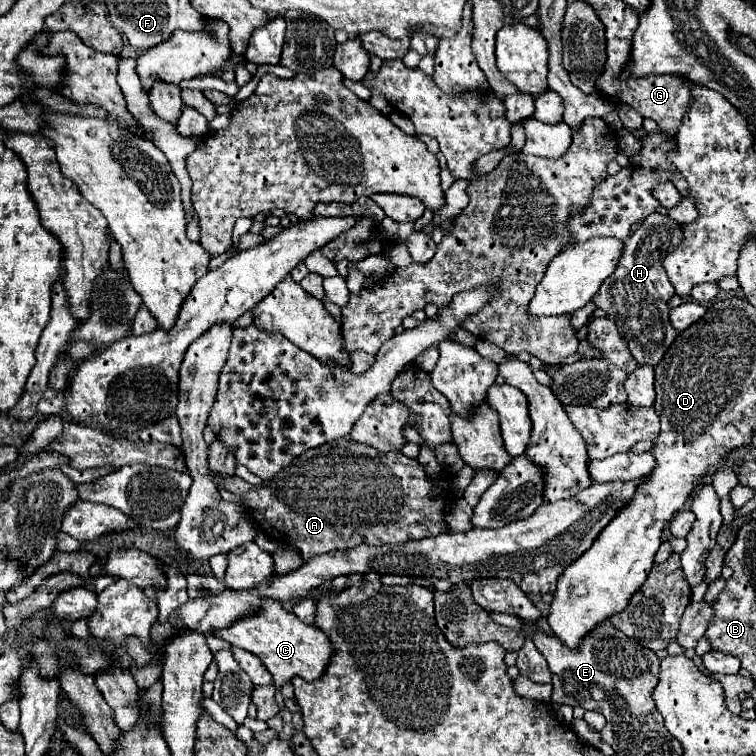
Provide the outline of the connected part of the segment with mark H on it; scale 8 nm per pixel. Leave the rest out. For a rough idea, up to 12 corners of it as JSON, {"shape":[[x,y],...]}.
{"shape":[[652,213],[594,295],[640,365],[676,339],[664,257],[684,239]]}

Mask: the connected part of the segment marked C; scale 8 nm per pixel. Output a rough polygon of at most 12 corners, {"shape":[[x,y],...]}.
{"shape":[[274,599],[262,615],[212,631],[260,657],[275,698],[294,675],[324,673],[328,637]]}

